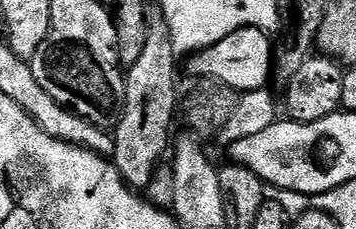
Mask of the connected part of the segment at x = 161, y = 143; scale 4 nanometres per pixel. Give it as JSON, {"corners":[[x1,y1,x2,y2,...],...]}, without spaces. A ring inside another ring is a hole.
{"corners":[[152,21,147,31,145,48,141,48,141,56,137,56,137,64,126,71,127,91,123,101,123,115,113,131,113,164,119,169,124,182,132,188,146,188,155,167,160,165,162,158,159,157,166,150,168,153,172,141,171,121,177,118,175,61,177,55,171,47,166,22]]}

